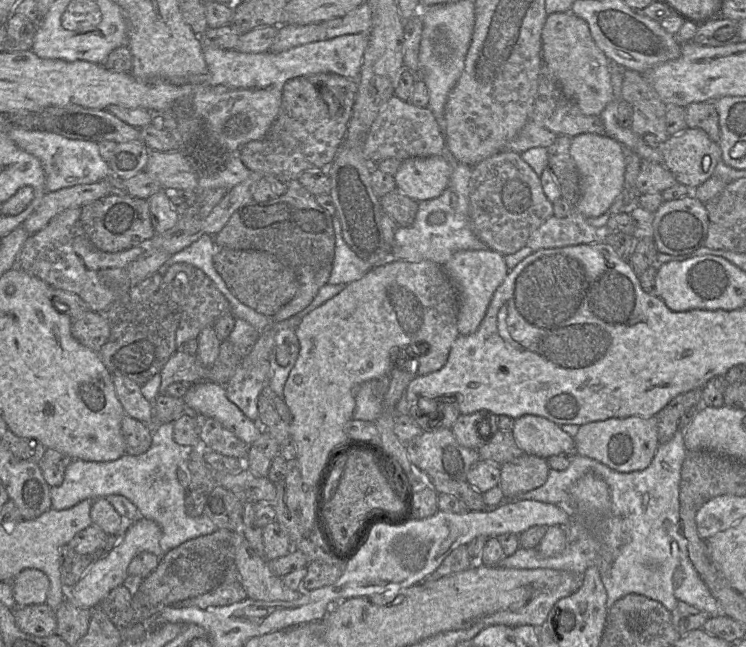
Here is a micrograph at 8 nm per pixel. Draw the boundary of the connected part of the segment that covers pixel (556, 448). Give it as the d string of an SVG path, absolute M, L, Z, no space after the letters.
M525 415L515 419L512 435L527 455L547 459L563 452L575 453L574 438L541 416Z

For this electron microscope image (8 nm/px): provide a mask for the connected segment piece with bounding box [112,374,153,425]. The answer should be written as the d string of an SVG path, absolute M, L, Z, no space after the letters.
M112 374L117 397L125 413L144 424L149 425L153 418L153 404L141 392L141 386L133 380Z

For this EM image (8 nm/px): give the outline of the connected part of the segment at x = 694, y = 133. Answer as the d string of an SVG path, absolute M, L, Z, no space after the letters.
M686 128L671 136L661 146L662 164L673 174L679 184L694 190L710 179L717 164L722 161L722 151L718 143L712 141L700 128Z

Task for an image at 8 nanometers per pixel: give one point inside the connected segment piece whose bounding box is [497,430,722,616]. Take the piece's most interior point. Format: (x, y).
(639, 548)

